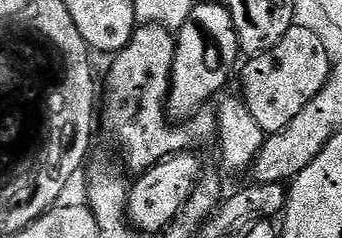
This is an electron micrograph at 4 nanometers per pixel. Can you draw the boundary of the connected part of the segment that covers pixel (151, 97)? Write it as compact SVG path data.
M146 23L136 26L131 39L124 48L110 61L111 68L107 71L107 96L103 99L103 127L109 134L115 135L119 147L123 150L123 159L127 162L128 172L142 173L157 165L169 155L187 153L192 150L195 139L207 139L216 134L217 119L210 110L204 109L190 121L180 122L179 127L170 127L169 120L169 92L171 90L171 66L175 60L176 36L159 23Z

